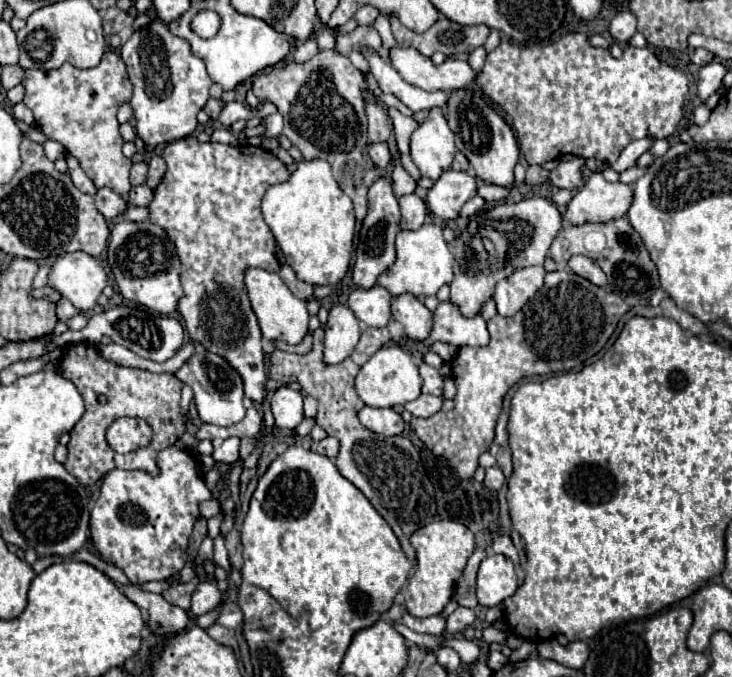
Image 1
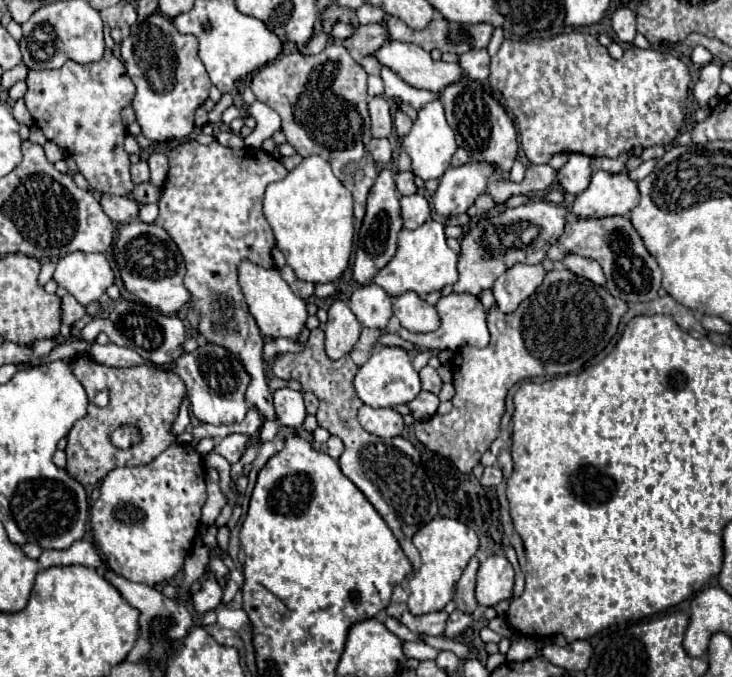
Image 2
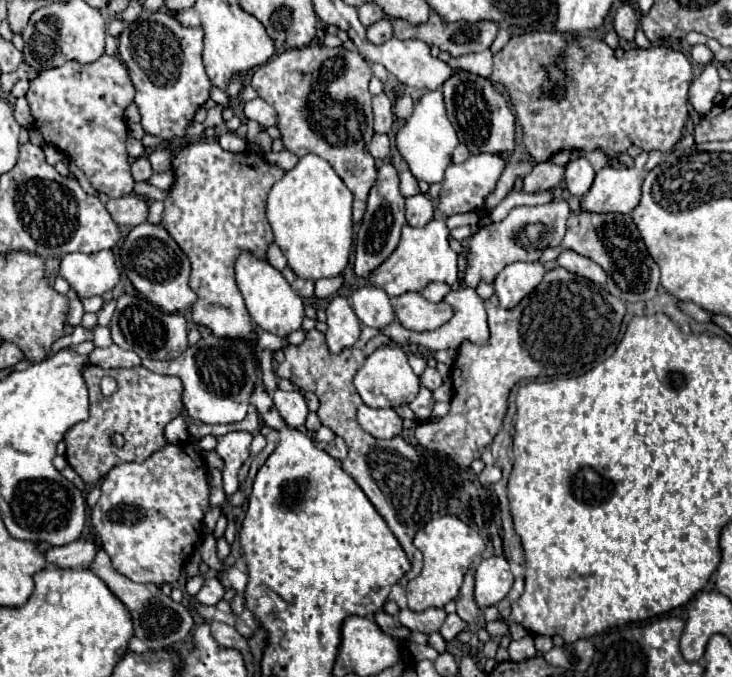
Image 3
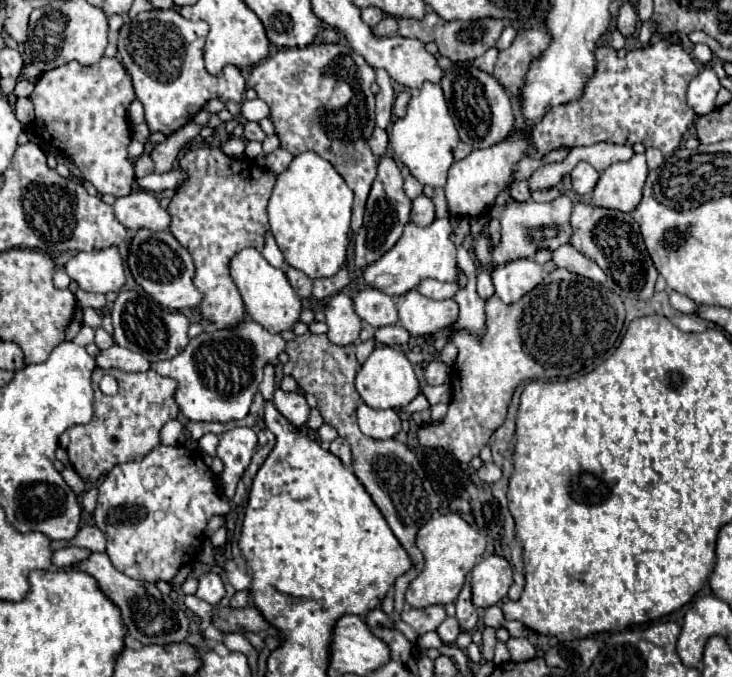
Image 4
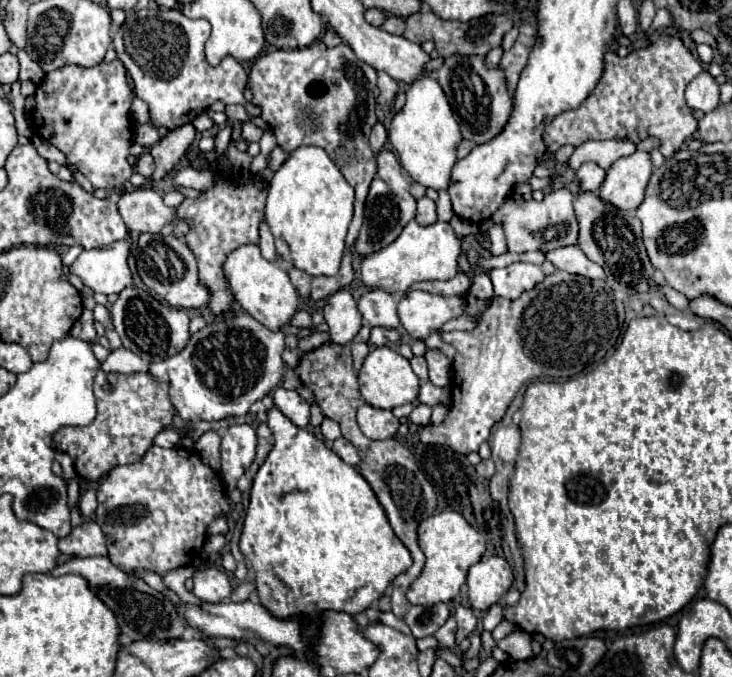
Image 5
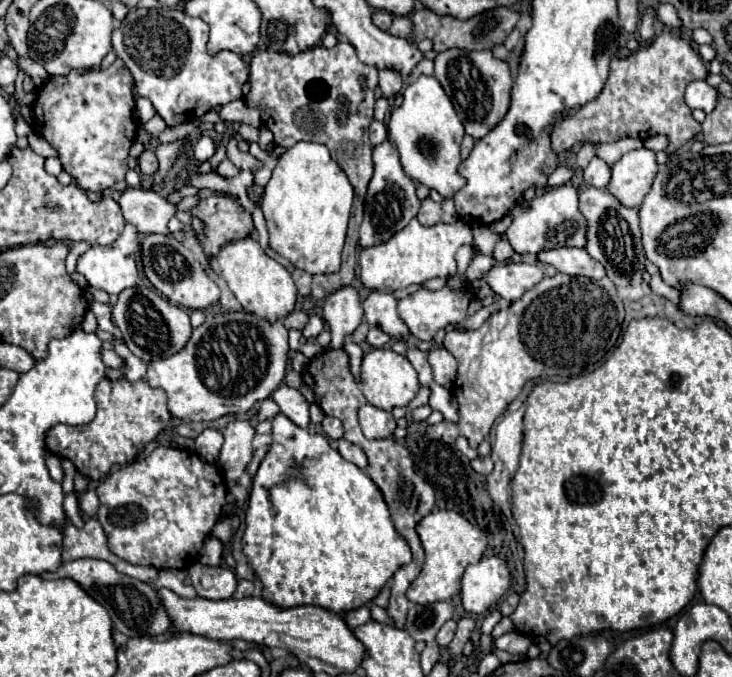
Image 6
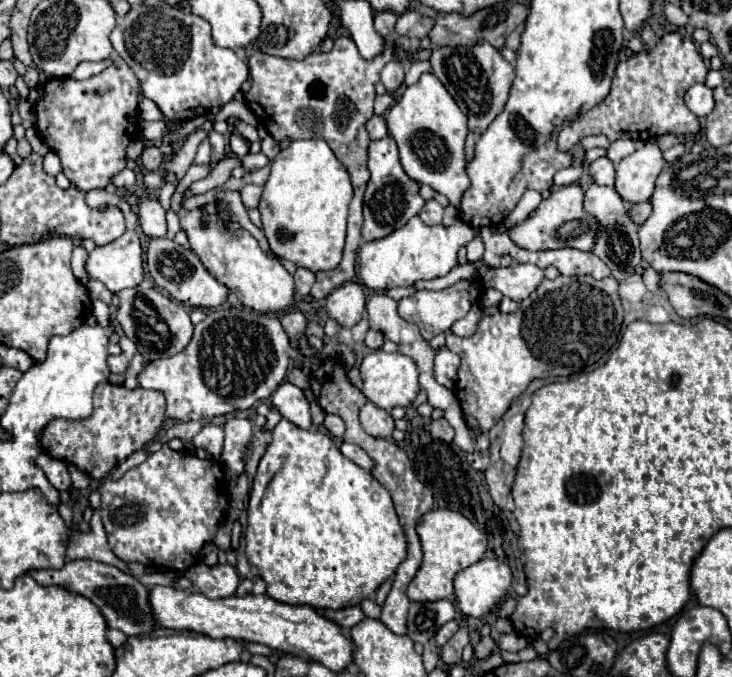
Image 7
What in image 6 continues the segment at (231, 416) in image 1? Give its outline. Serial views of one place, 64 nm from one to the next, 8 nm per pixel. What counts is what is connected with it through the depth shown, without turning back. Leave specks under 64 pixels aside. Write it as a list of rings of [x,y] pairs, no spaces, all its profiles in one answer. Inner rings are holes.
[[[220,312],[210,314],[208,320],[192,330],[190,342],[174,356],[150,362],[146,380],[150,386],[160,386],[168,392],[168,408],[172,416],[190,420],[218,420],[226,414],[244,414],[254,402],[268,398],[284,380],[286,372],[286,352],[288,352],[288,330],[282,322],[270,324],[248,312]]]

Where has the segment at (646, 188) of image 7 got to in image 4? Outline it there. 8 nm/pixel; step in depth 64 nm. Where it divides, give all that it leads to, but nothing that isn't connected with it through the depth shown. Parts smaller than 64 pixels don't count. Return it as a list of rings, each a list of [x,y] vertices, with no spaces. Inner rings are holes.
[[[634,154],[628,162],[618,162],[606,168],[592,192],[592,206],[632,212],[642,198],[642,186],[648,176],[646,156]]]

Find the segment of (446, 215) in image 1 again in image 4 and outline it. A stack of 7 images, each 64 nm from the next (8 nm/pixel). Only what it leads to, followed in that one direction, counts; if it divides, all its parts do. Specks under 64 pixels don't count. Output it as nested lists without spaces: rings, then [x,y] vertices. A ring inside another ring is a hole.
[[[512,132],[508,142],[500,142],[500,146],[492,146],[486,150],[474,150],[460,162],[454,162],[448,170],[448,182],[444,186],[448,212],[452,216],[478,216],[490,208],[498,192],[510,182],[512,166],[524,156],[526,142],[522,142],[518,132]]]

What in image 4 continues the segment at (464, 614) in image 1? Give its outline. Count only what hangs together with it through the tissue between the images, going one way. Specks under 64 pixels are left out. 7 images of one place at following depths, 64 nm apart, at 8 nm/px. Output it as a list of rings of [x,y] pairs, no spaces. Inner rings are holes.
[[[448,616],[440,626],[438,626],[438,636],[444,640],[444,644],[454,644],[456,636],[460,634],[460,624],[456,622],[454,616]]]

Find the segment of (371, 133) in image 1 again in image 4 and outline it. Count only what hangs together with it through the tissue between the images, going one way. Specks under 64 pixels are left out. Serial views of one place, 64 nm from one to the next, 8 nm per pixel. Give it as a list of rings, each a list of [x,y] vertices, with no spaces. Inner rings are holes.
[[[376,70],[376,82],[380,92],[376,94],[376,126],[386,130],[392,124],[392,106],[394,106],[394,88],[386,70]]]

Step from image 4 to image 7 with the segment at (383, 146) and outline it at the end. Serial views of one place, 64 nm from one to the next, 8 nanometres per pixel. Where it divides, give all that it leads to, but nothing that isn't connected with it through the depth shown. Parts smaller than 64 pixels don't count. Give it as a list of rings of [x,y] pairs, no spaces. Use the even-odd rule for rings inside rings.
[[[372,116],[372,118],[368,120],[368,124],[366,124],[366,130],[368,130],[368,134],[370,134],[372,140],[380,140],[380,138],[388,136],[386,122],[384,122],[382,116]]]

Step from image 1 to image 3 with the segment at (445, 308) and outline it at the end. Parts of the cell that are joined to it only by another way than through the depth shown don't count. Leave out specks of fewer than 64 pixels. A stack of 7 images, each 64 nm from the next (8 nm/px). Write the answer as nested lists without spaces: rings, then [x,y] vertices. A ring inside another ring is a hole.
[[[466,288],[466,290],[458,290],[458,292],[450,292],[446,294],[446,298],[442,302],[448,302],[448,306],[452,306],[454,316],[440,328],[432,330],[432,332],[412,332],[406,330],[400,324],[390,324],[384,328],[384,334],[390,336],[394,342],[398,344],[416,344],[416,346],[424,346],[430,352],[436,350],[446,350],[446,348],[460,348],[462,342],[472,342],[478,346],[484,346],[484,342],[488,342],[488,324],[486,324],[486,310],[484,310],[484,300],[476,294],[474,288]]]

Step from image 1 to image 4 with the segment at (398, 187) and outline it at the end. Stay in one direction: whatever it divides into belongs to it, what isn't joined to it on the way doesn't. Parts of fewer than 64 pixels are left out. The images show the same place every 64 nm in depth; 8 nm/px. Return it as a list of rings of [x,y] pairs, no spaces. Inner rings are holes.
[[[406,174],[404,176],[404,192],[408,194],[408,198],[416,198],[422,194],[422,184],[412,174]]]

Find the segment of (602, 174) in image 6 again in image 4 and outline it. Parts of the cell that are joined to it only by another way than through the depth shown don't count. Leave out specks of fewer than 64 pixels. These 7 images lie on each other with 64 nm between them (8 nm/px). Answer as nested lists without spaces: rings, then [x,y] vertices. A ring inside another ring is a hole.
[[[578,162],[574,170],[570,172],[572,178],[572,190],[580,196],[590,196],[596,182],[598,182],[598,172],[588,164],[588,162]]]

